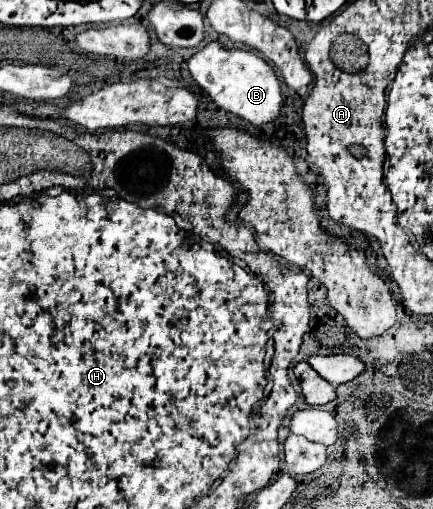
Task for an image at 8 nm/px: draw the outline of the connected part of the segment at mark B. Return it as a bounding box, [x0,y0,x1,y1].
[189,42,281,128]

